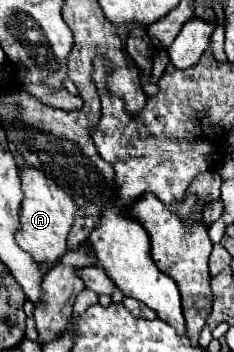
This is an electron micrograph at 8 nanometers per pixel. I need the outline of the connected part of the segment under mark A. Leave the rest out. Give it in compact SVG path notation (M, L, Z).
M32 166L20 168L20 182L24 200L20 204L20 228L16 230L16 244L32 254L36 262L58 260L66 252L66 236L74 222L76 204L52 180L48 180L40 170Z

